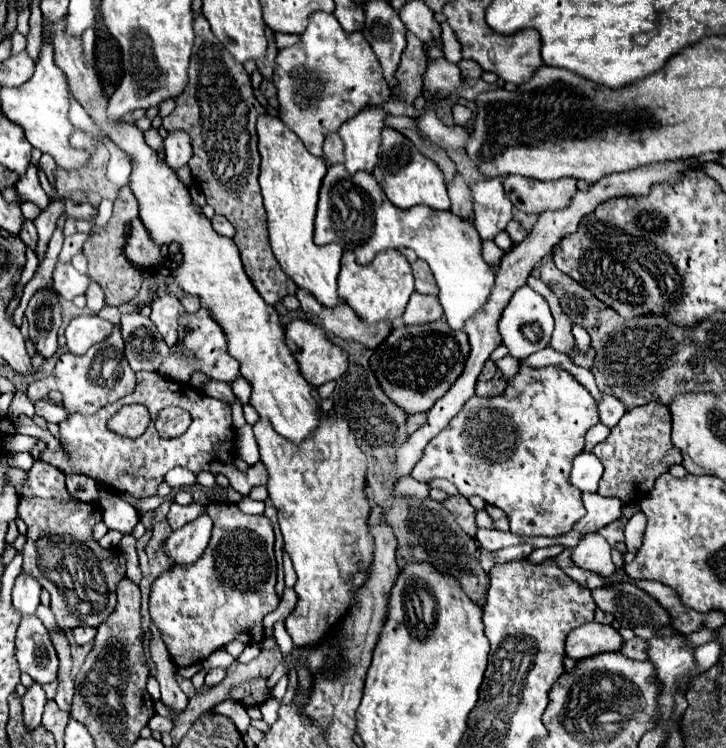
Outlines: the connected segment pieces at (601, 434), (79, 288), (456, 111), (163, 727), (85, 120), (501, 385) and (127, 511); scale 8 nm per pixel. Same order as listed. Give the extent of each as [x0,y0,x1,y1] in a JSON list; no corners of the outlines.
[[585,424,609,452],[53,264,91,300],[452,105,472,130],[149,714,173,732],[69,94,103,139],[477,372,505,398],[99,496,139,534]]

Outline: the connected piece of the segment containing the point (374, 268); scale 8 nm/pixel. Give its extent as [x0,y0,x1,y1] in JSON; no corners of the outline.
[339,250,413,326]

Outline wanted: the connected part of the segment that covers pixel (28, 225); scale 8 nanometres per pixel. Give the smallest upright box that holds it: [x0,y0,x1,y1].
[19,218,37,250]

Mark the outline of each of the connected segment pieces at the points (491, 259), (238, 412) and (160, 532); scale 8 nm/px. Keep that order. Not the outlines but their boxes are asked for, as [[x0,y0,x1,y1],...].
[[483,240,503,268],[231,400,246,430],[146,522,171,559]]

